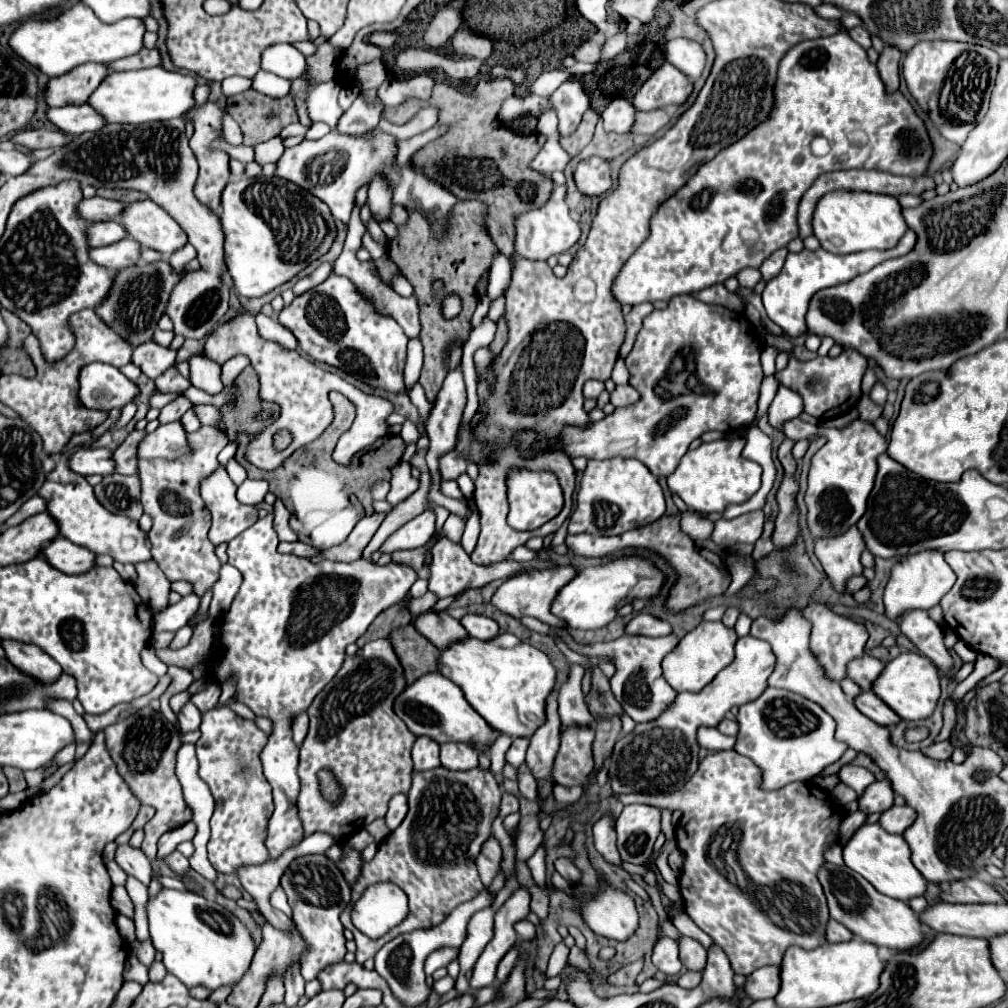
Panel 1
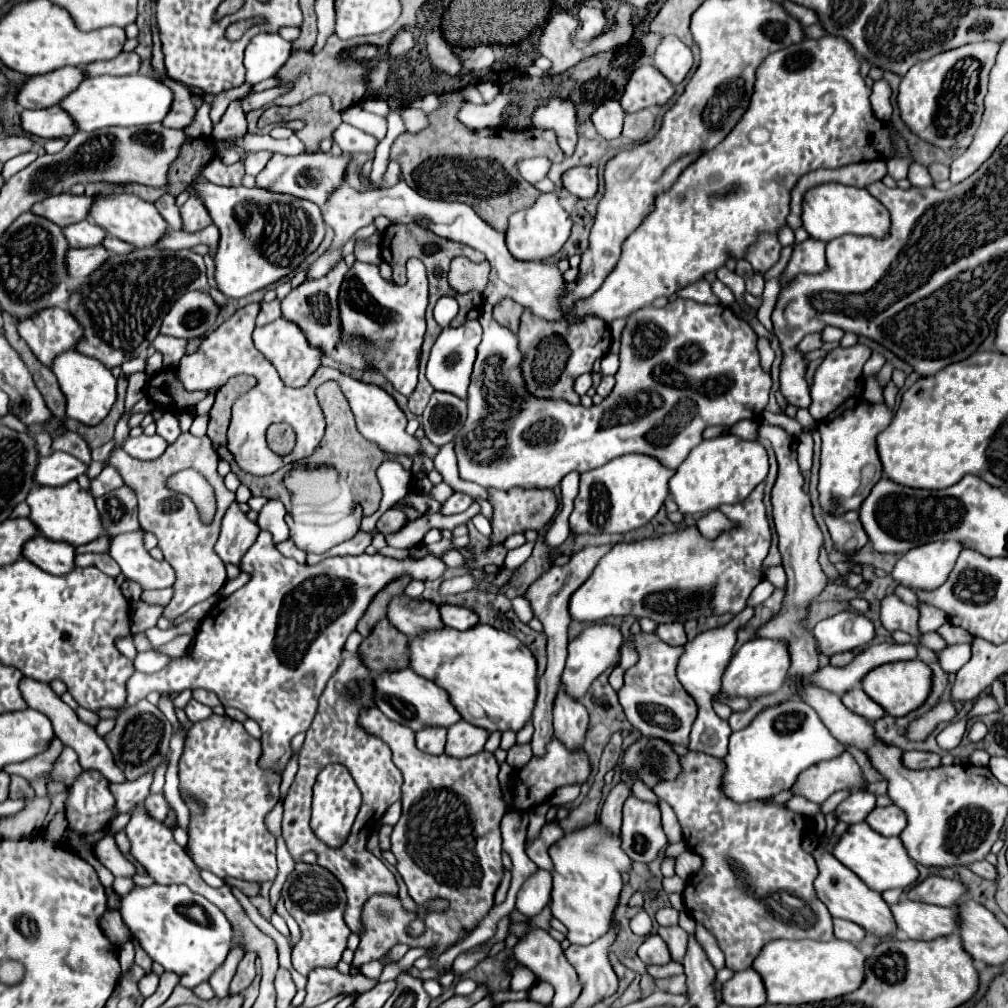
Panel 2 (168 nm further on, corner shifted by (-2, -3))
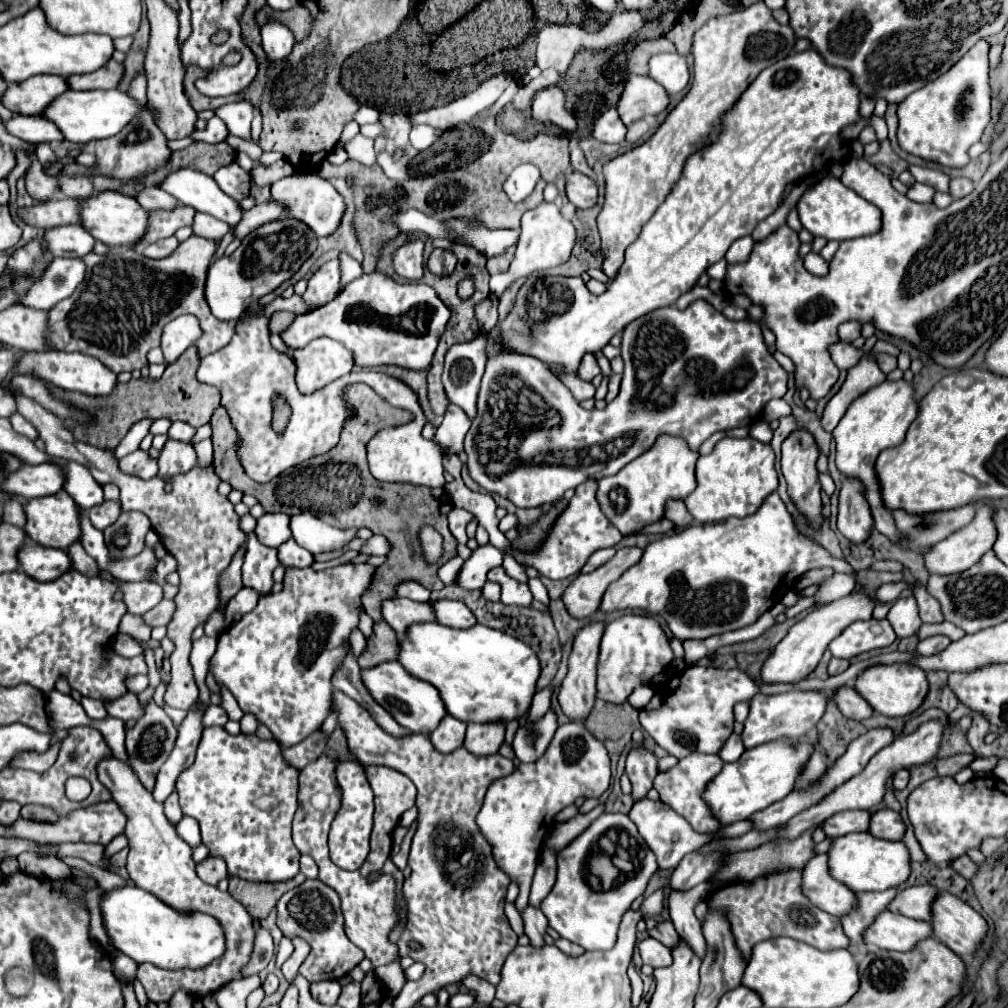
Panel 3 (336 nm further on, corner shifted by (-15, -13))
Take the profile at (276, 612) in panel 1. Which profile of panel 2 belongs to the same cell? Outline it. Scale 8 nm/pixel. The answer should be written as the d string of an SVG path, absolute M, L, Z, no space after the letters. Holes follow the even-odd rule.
M261 532L243 556L241 570L249 572L251 580L211 608L199 624L189 654L171 660L155 674L135 672L127 680L125 704L135 706L153 690L169 694L185 688L211 690L225 708L233 706L261 726L261 766L283 770L291 758L291 738L311 726L317 700L341 664L345 640L373 596L405 572L425 582L441 578L447 566L431 554L421 560L359 554L335 556L317 566L297 564L275 548L269 532Z

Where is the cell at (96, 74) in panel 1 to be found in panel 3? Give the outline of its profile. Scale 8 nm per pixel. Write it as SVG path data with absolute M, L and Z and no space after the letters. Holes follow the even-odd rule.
M42 74L42 76L36 76L36 78L28 78L28 82L20 82L20 84L10 84L6 94L4 94L4 100L2 104L16 112L16 114L22 114L22 116L32 116L32 114L42 114L58 96L62 96L64 92L68 90L68 78L64 76L56 76L52 78L50 74Z

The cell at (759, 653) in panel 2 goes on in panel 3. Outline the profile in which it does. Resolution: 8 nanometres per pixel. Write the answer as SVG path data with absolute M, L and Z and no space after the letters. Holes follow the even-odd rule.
M860 592L860 594L848 594L836 602L830 602L826 606L816 608L804 620L796 622L788 630L788 636L772 650L772 654L766 658L766 662L760 670L760 682L762 684L796 684L796 682L802 682L816 668L816 664L820 662L830 640L834 640L852 622L872 618L874 606L876 606L876 602L870 596Z

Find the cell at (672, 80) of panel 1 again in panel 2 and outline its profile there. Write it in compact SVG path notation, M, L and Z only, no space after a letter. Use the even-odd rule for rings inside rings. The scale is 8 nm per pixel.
M643 64L631 72L627 88L619 98L619 104L625 112L637 112L649 106L661 106L675 94L673 84L661 76L653 66Z

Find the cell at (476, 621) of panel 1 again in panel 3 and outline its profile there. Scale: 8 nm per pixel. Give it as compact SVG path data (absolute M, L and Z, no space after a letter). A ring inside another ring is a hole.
M438 600L432 602L434 610L436 610L436 618L440 624L450 626L450 628L472 628L478 624L476 616L472 614L472 610L468 610L468 606L464 606L464 602L452 602L452 600Z

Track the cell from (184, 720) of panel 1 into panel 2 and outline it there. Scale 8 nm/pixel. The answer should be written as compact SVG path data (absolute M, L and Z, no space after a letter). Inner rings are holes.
M191 698L191 700L189 700L189 704L185 706L185 714L187 714L187 718L189 718L191 722L199 722L199 720L209 718L213 712L211 712L211 708L209 708L209 706L205 706L205 704L197 702L195 698Z

